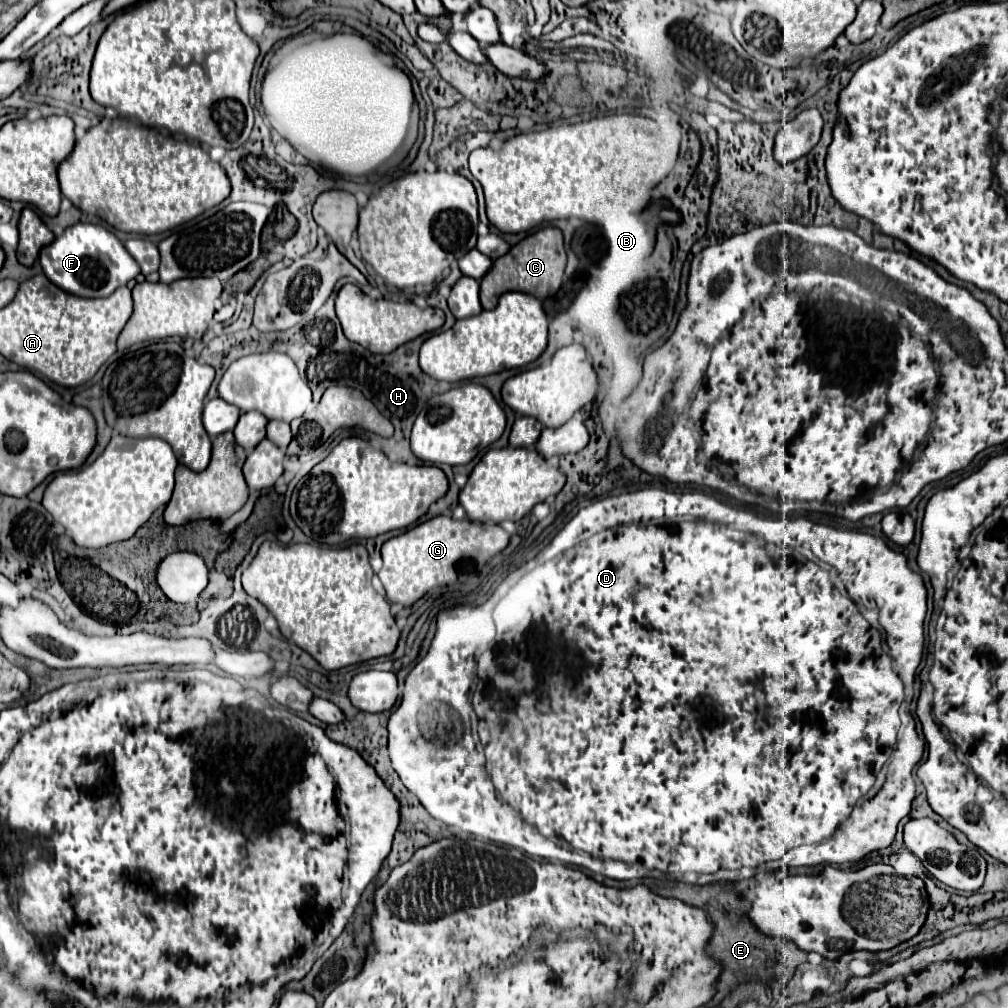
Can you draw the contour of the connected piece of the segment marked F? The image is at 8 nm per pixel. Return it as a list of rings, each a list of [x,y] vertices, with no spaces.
[[[76,223],[40,251],[44,275],[62,291],[78,297],[108,297],[140,273],[138,263],[114,233],[94,223]]]

